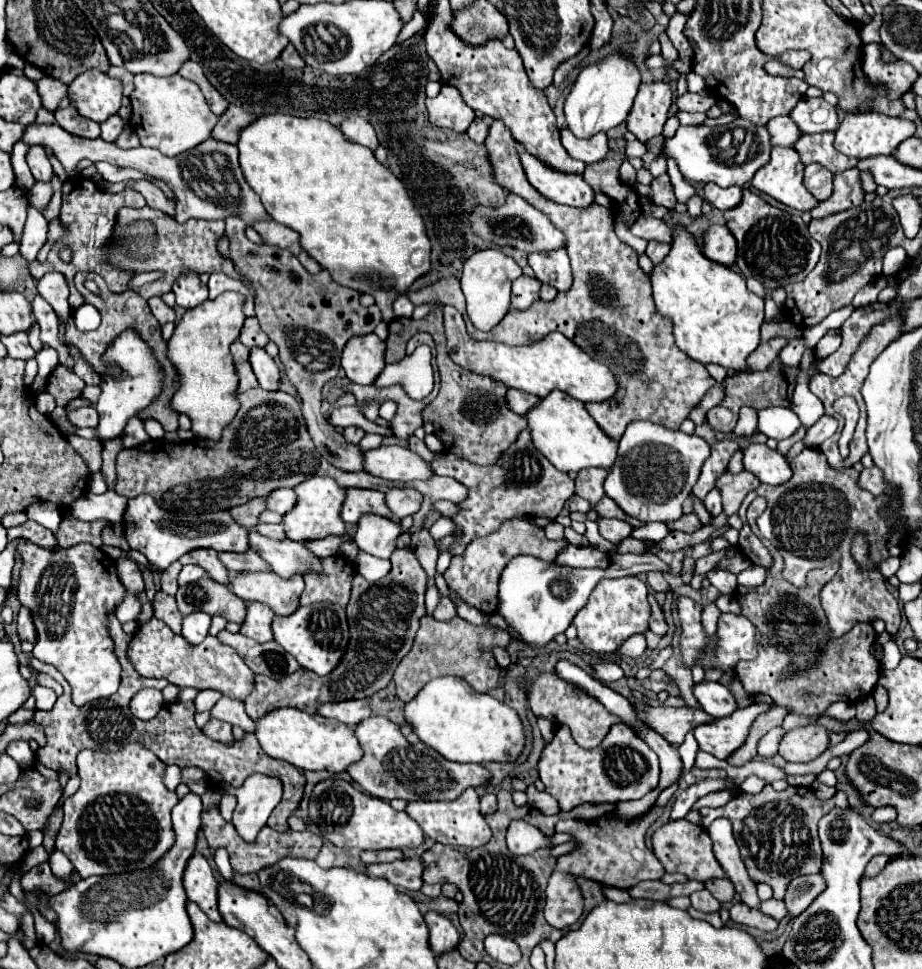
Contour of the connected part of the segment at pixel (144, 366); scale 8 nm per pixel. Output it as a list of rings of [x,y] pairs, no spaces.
[[[126,330],[116,338],[116,342],[104,352],[104,362],[120,364],[122,376],[120,378],[102,376],[100,382],[102,394],[94,404],[100,416],[100,422],[96,426],[96,436],[100,442],[108,442],[122,436],[128,418],[136,416],[138,410],[146,408],[162,390],[162,372],[158,368],[158,362],[154,360],[154,354],[148,348],[148,344],[144,344],[144,340],[134,330]]]

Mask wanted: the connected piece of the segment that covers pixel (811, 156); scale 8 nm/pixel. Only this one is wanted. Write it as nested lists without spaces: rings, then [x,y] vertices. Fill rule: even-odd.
[[[834,132],[804,134],[796,142],[796,152],[800,154],[804,164],[818,162],[826,166],[830,172],[840,172],[846,168],[854,168],[858,164],[856,158],[848,158],[834,148]]]

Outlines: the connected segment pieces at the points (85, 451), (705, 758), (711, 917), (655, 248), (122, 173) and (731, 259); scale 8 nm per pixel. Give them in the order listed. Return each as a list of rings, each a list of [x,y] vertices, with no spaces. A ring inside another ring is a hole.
[[[70,436],[68,442],[86,460],[92,474],[102,468],[102,444],[98,440],[86,440],[86,438],[78,438],[78,436]]]
[[[698,752],[698,758],[696,758],[696,766],[698,768],[724,768],[726,770],[726,766],[730,766],[726,760],[718,760],[718,758],[714,758],[714,756],[710,756],[710,754],[706,754],[706,752]]]
[[[692,906],[688,908],[688,914],[692,916],[692,918],[698,918],[698,920],[704,920],[704,922],[708,922],[715,928],[721,928],[724,926],[724,923],[721,921],[719,912],[704,914],[704,912],[698,912],[698,910],[692,910]]]
[[[648,242],[646,256],[656,264],[656,262],[662,262],[666,258],[668,250],[670,250],[670,244],[664,244],[664,242]]]
[[[98,162],[96,168],[104,176],[104,180],[110,182],[110,184],[124,182],[124,180],[140,180],[140,178],[152,180],[152,176],[146,176],[144,172],[138,172],[138,170],[132,170],[132,168],[118,168],[118,166],[112,166],[108,162]]]
[[[712,224],[706,232],[704,232],[704,256],[724,264],[724,266],[732,266],[736,262],[736,238],[732,236],[732,232],[728,230],[728,226],[718,226]]]

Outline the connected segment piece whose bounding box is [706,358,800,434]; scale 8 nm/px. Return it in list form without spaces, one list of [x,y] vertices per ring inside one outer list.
[[[776,358],[768,370],[764,372],[752,372],[748,374],[748,378],[744,378],[742,372],[730,372],[726,376],[726,398],[720,402],[720,406],[708,410],[706,414],[706,420],[708,424],[714,428],[714,430],[720,430],[724,434],[730,434],[736,426],[736,420],[738,420],[738,410],[742,406],[750,406],[754,410],[762,410],[762,408],[768,408],[768,406],[784,406],[784,408],[790,408],[792,406],[792,392],[796,388],[796,378],[800,374],[800,366],[784,366],[780,362],[780,358]]]

